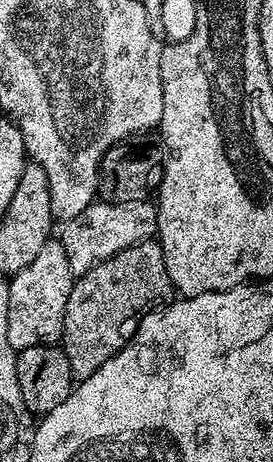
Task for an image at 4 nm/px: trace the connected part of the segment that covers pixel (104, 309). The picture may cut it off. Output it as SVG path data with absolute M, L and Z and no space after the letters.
M155 240L133 244L117 252L117 256L104 262L97 262L89 272L78 275L69 292L69 304L65 304L65 320L61 339L65 356L69 356L72 379L82 380L93 376L93 372L97 372L101 364L105 364L135 337L141 320L146 314L168 305L172 298L173 287L169 280L169 272L165 268L165 256L158 241Z

